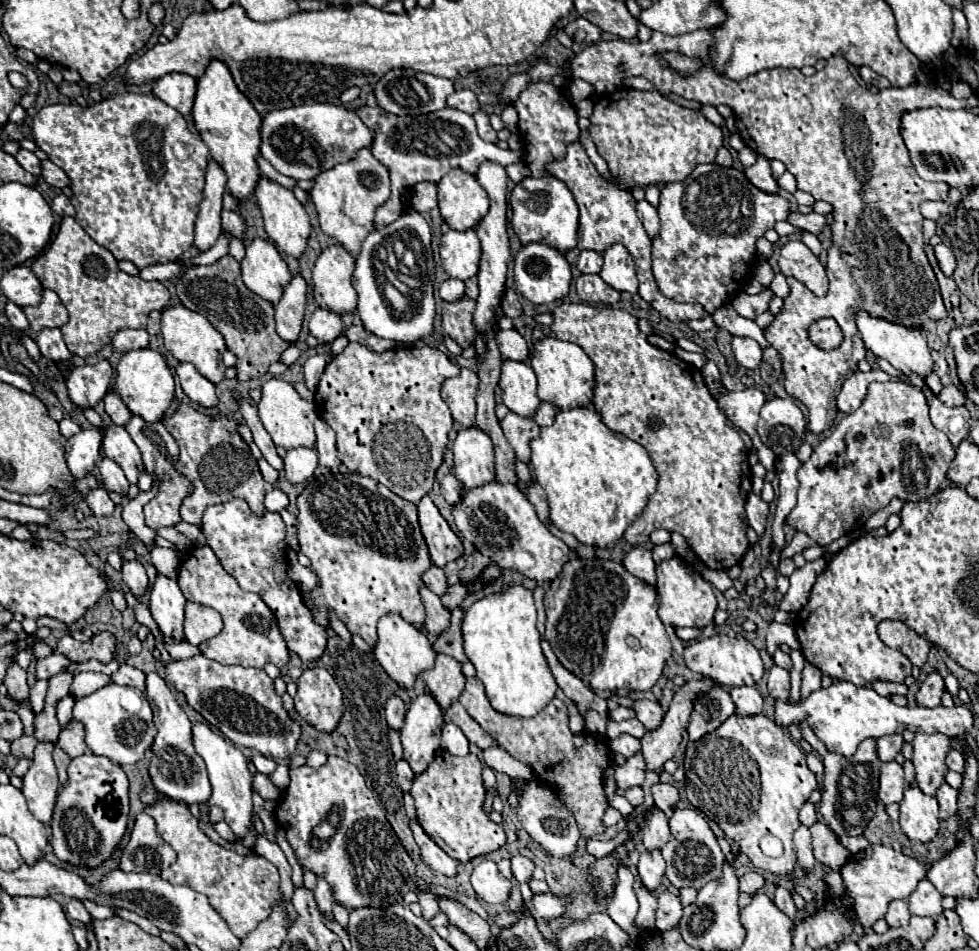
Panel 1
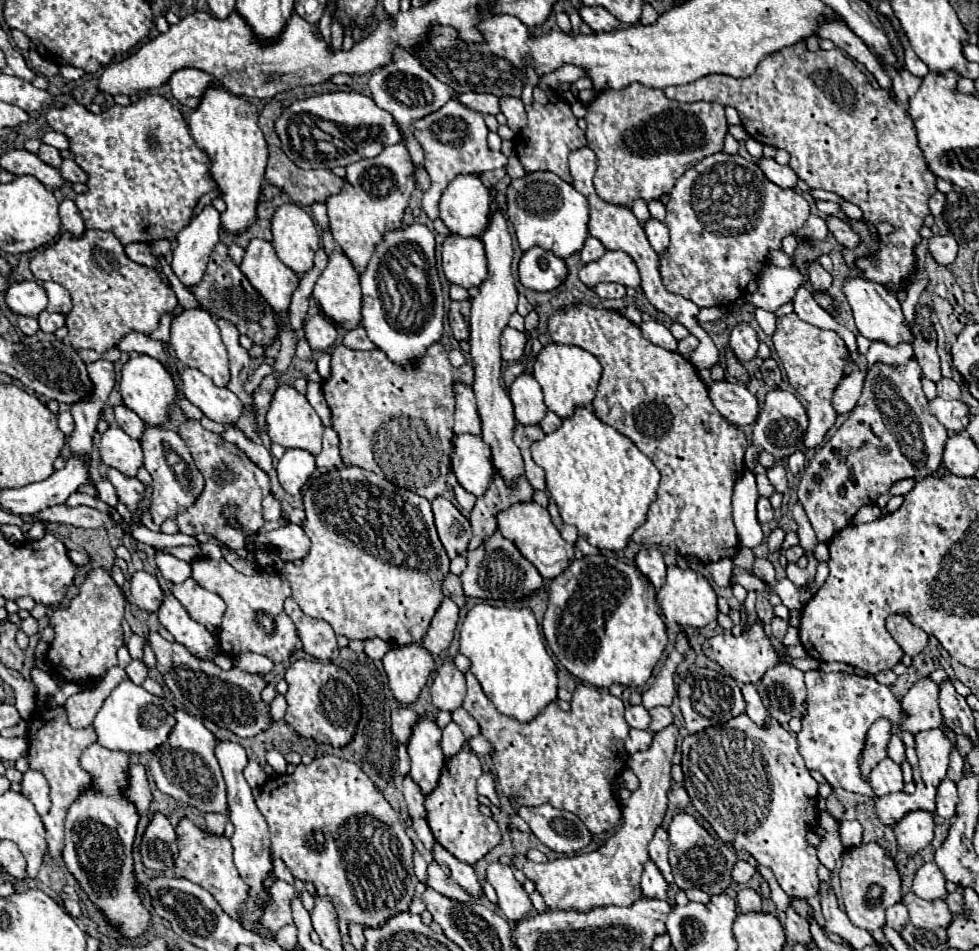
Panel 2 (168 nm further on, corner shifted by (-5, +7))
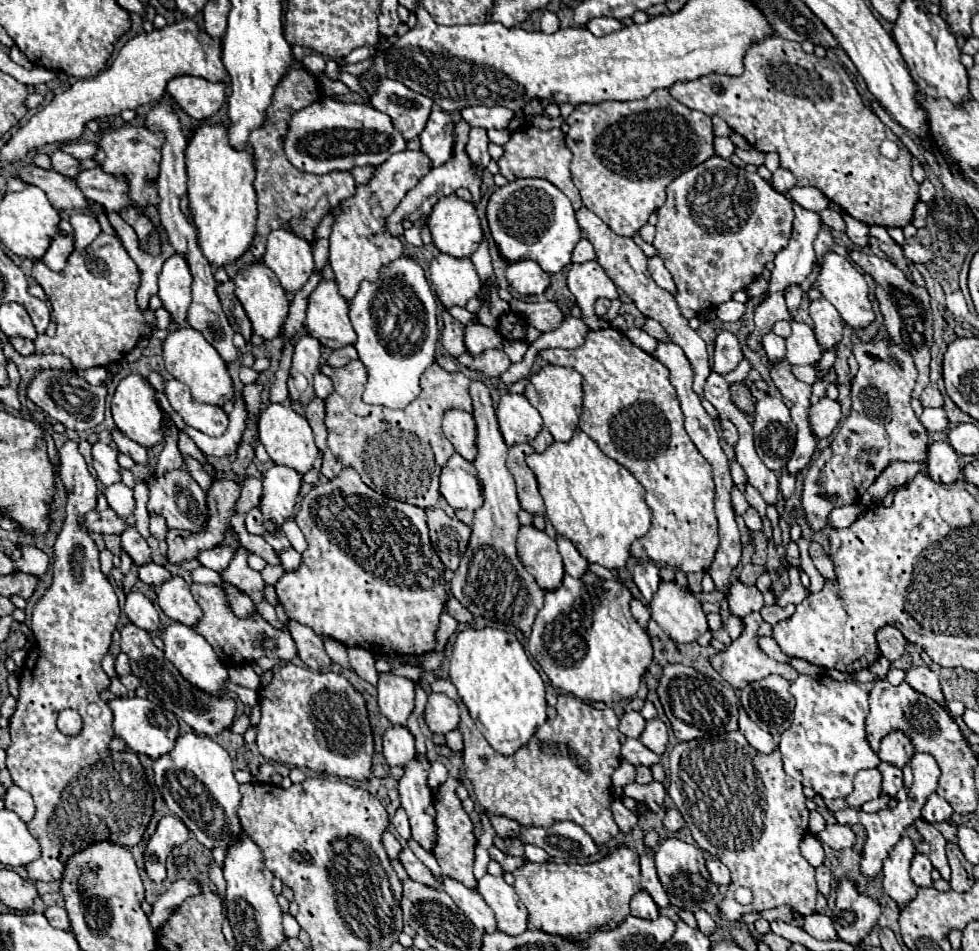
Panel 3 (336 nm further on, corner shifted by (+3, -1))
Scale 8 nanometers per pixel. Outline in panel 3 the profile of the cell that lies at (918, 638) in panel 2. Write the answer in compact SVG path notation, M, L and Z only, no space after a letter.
M886 625L886 627L876 631L876 643L878 643L880 655L886 657L888 661L894 661L894 659L904 655L904 649L906 649L908 641L896 627Z

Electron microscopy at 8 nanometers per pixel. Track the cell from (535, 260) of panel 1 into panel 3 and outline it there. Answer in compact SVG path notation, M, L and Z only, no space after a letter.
M516 261L506 269L506 277L512 289L520 295L542 295L550 285L550 277L540 269L536 261Z

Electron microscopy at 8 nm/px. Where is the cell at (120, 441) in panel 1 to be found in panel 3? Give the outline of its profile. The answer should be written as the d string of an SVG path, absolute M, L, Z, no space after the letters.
M94 443L92 447L92 459L94 459L94 469L98 475L98 481L104 483L104 487L110 487L120 481L120 465L116 461L118 449L110 447L106 443Z

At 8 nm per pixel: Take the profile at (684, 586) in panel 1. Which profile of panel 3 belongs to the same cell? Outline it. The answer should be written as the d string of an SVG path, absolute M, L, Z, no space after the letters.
M662 581L650 601L652 619L676 643L692 643L708 631L700 601L678 583Z

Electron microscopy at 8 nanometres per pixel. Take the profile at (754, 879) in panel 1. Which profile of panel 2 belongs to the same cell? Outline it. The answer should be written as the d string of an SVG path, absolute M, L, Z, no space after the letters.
M740 859L740 861L734 865L734 869L732 869L732 879L738 881L738 883L748 883L748 881L754 877L754 873L756 873L756 869L754 869L750 863L746 863L746 861Z

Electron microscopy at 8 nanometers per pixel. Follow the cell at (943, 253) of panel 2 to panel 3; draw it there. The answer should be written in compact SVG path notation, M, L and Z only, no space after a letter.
M918 243L902 245L902 253L904 253L906 259L910 259L910 261L914 261L914 263L926 263L926 261L930 261L930 257L932 257L932 253L930 253L926 247L918 245Z

